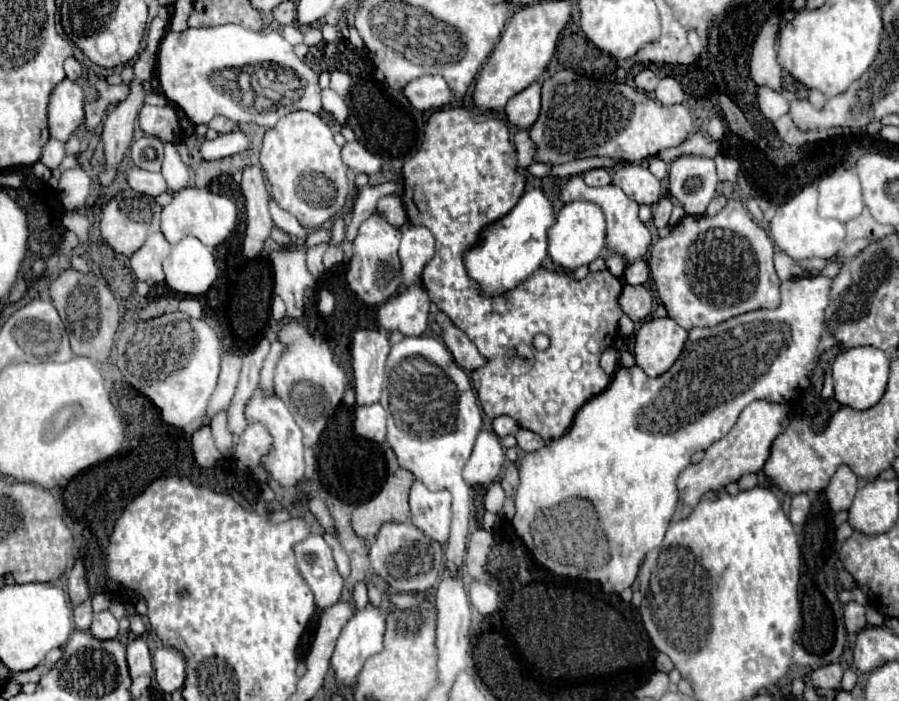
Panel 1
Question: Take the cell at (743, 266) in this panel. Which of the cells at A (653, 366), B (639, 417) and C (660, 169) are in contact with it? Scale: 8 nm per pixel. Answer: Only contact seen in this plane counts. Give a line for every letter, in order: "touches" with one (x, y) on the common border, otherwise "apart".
A: touches (677, 323)
B: touches (743, 313)
C: apart

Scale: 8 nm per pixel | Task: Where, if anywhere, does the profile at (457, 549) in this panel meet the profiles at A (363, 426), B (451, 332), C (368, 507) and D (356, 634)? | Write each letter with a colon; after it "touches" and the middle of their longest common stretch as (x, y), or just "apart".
A: touches (386, 431)
B: touches (452, 356)
C: touches (398, 462)
D: apart

